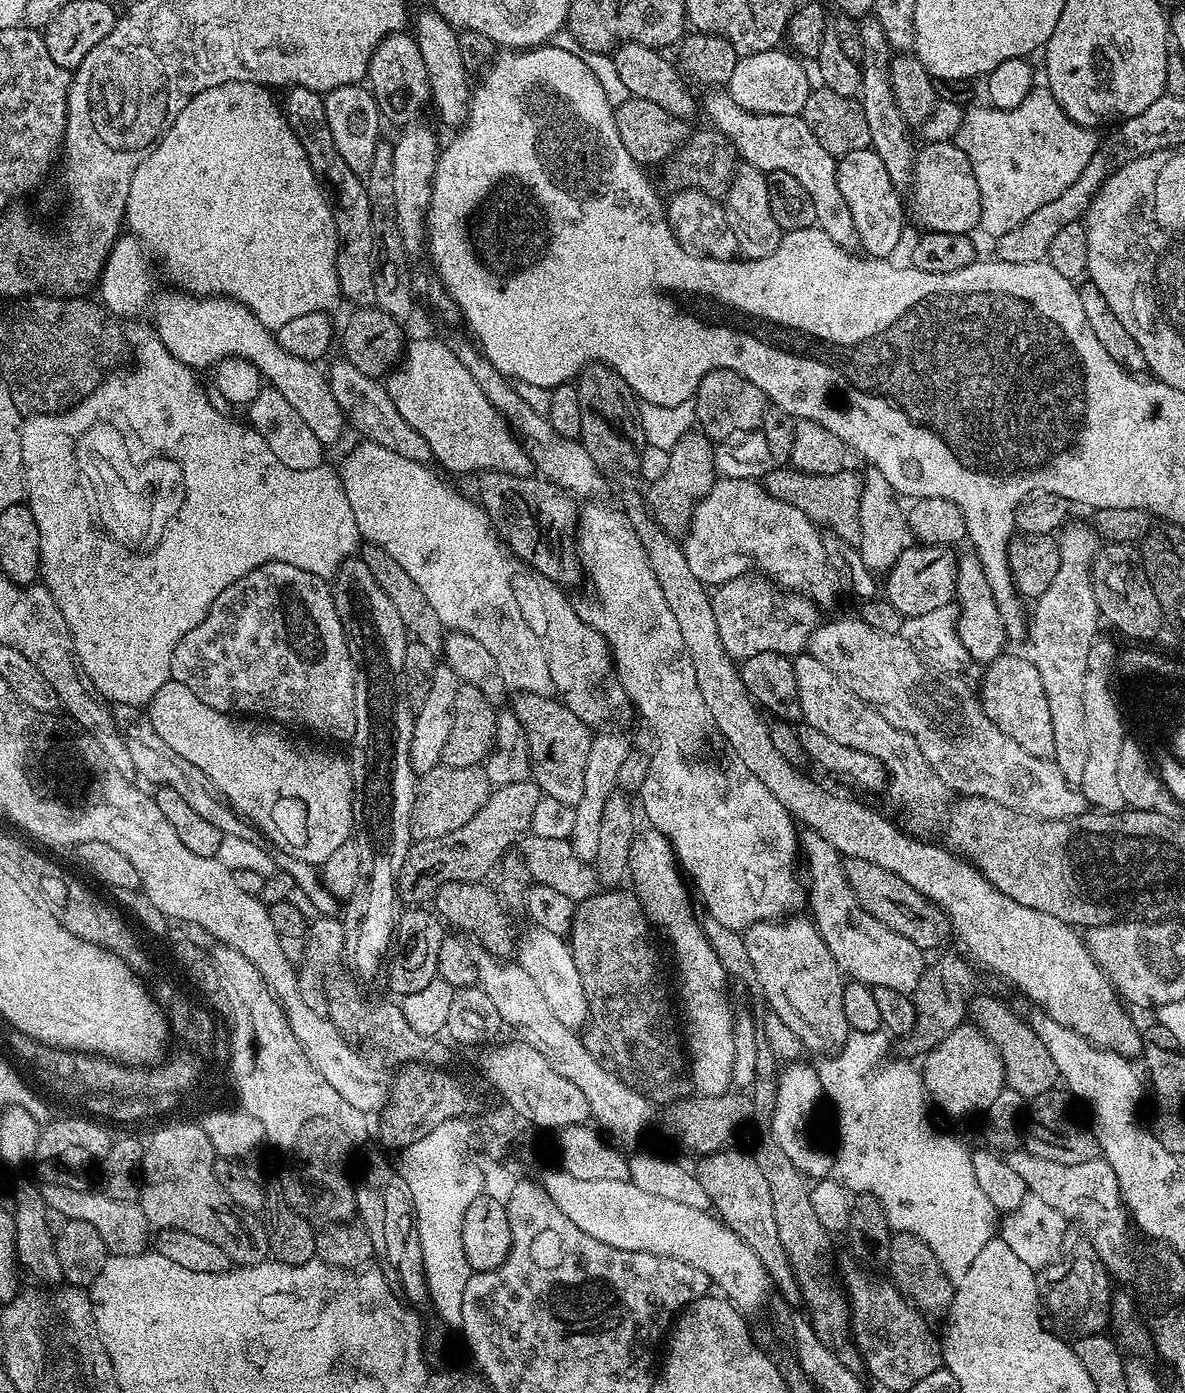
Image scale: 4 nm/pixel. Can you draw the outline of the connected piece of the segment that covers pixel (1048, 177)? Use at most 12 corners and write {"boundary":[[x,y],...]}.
{"boundary":[[1046,86],[954,141],[995,238],[1054,202],[1101,137]]}

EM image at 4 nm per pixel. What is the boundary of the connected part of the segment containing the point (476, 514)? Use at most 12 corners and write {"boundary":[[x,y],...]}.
{"boundary":[[361,439],[338,471],[361,537],[509,689],[549,695],[488,513]]}

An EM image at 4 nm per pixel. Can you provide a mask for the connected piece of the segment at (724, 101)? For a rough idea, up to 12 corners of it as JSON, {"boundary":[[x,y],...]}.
{"boundary":[[722,88],[702,108],[745,163],[791,174],[816,224],[847,248],[857,237],[837,159],[800,114],[747,111]]}

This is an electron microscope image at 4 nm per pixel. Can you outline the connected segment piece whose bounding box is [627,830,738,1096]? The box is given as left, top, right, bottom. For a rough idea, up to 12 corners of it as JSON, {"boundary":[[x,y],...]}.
{"boundary":[[637,831],[627,871],[672,943],[702,1096],[729,1091],[734,1008],[671,842]]}

